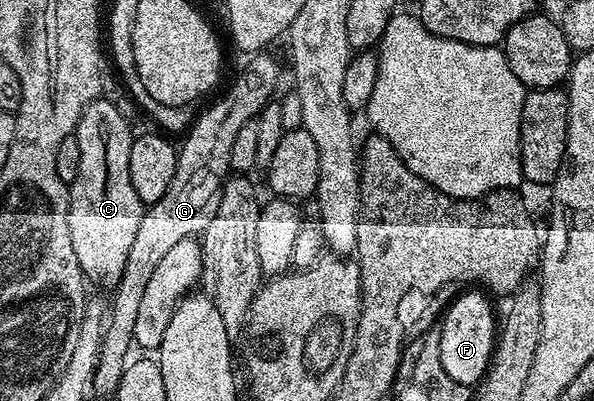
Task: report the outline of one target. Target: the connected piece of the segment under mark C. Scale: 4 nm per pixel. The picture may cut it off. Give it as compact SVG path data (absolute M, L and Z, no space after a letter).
M104 98L95 100L83 112L75 137L81 146L81 166L77 178L69 185L69 235L73 238L73 251L77 253L77 262L84 277L108 290L114 289L125 270L125 260L133 247L133 238L137 235L137 226L145 211L133 190L133 178L129 178L129 150L133 139L133 128L129 121L118 113L117 107Z

